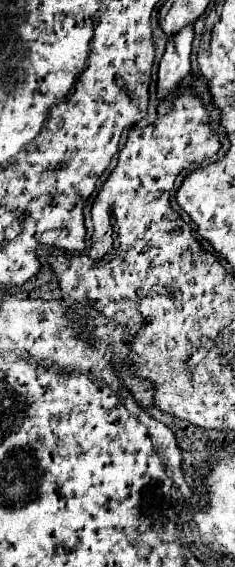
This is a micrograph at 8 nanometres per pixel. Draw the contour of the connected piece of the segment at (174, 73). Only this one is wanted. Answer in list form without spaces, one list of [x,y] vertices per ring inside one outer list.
[[[192,27],[182,29],[176,37],[172,37],[166,45],[166,53],[160,61],[158,69],[158,99],[166,99],[172,95],[182,79],[190,73],[190,51],[192,51]]]

